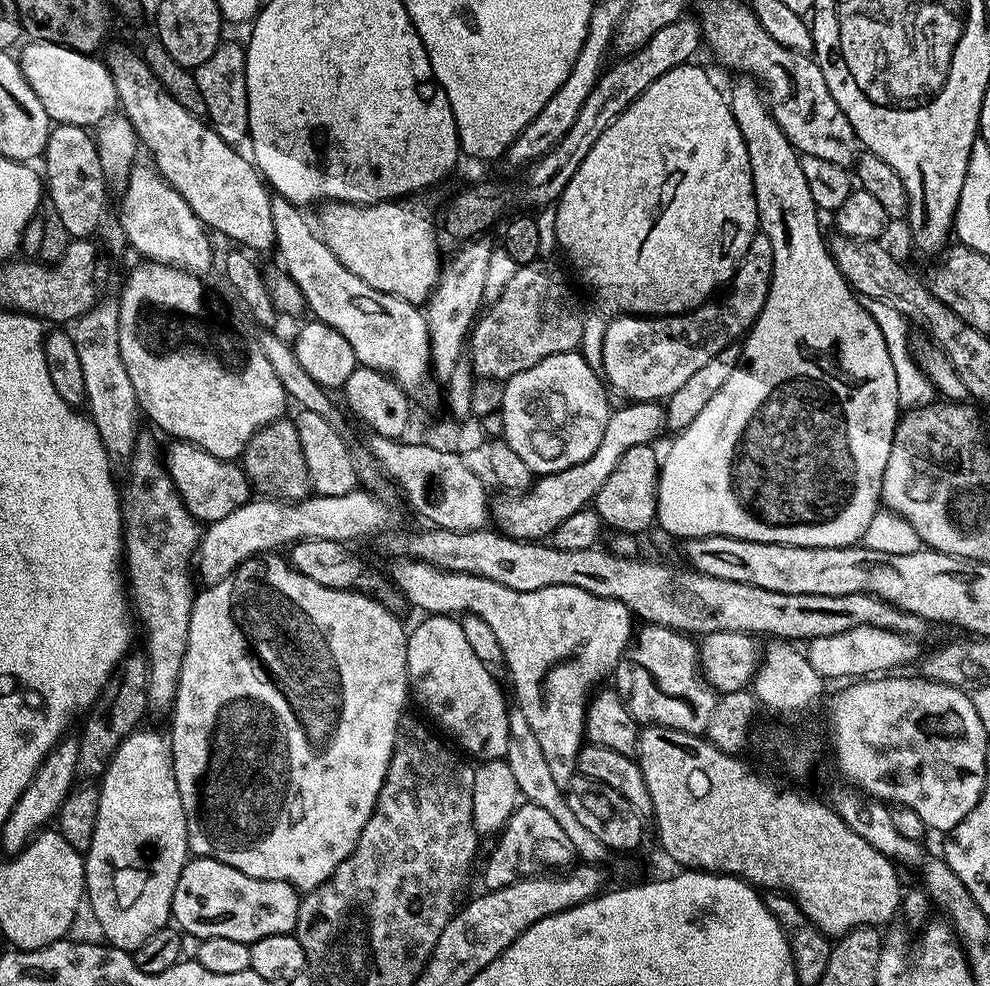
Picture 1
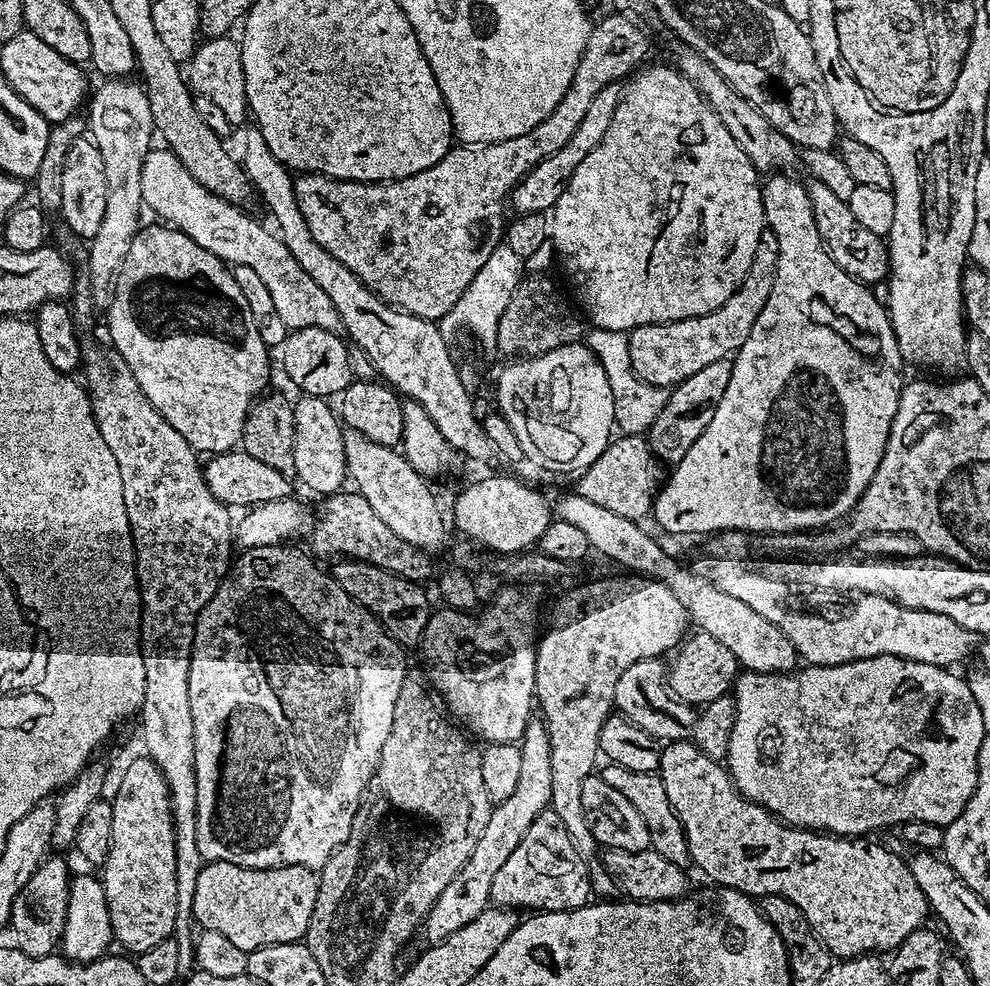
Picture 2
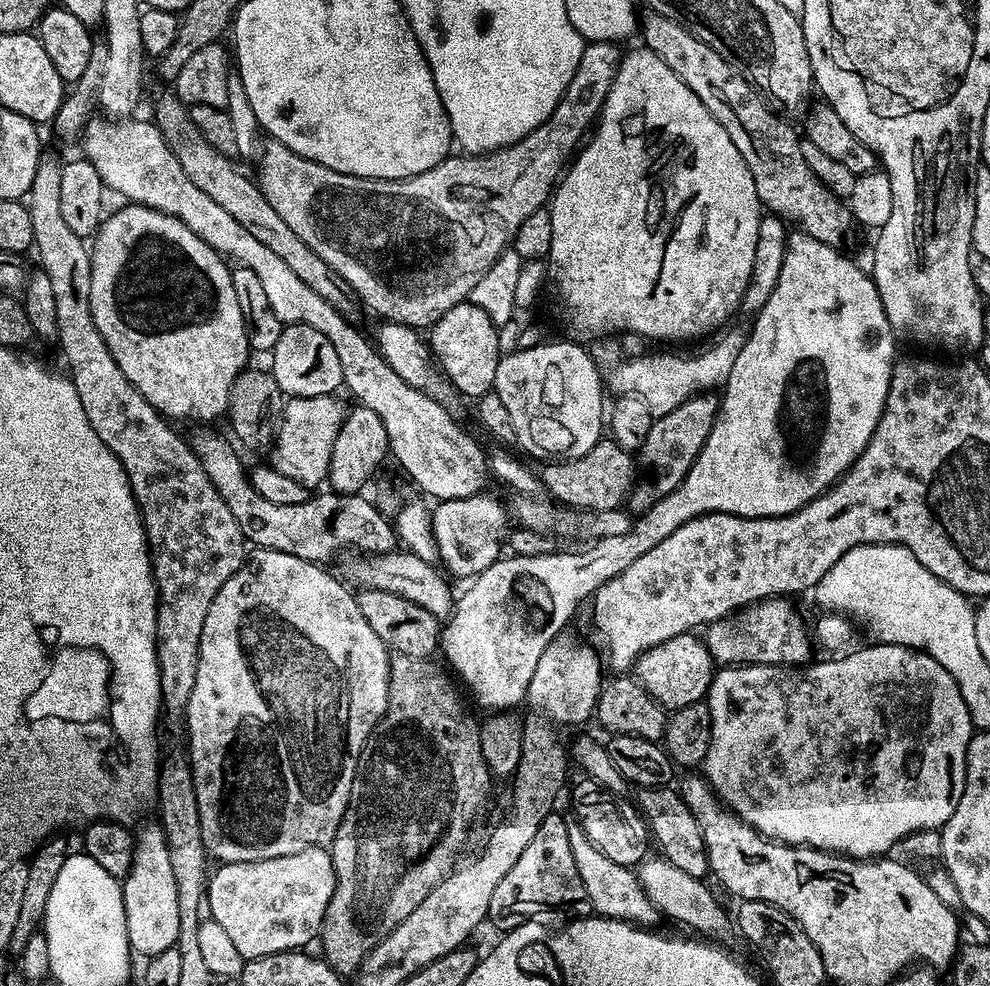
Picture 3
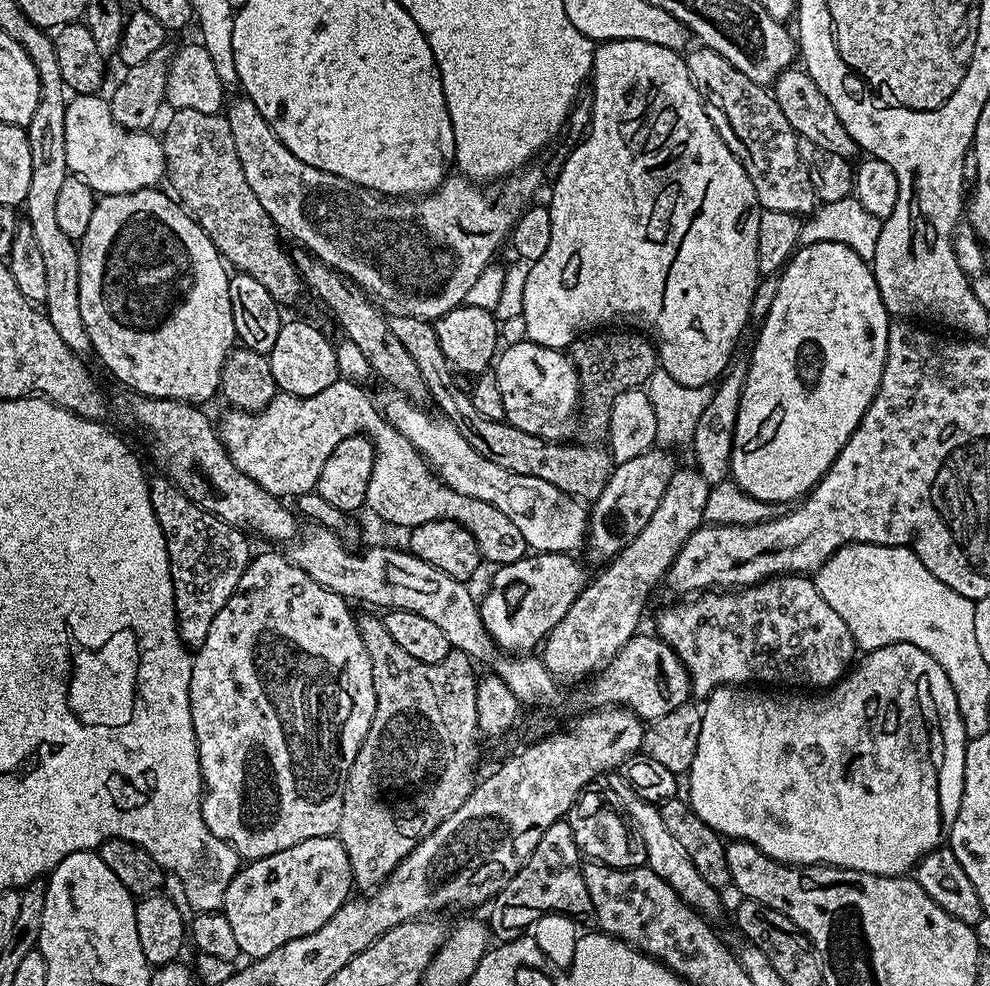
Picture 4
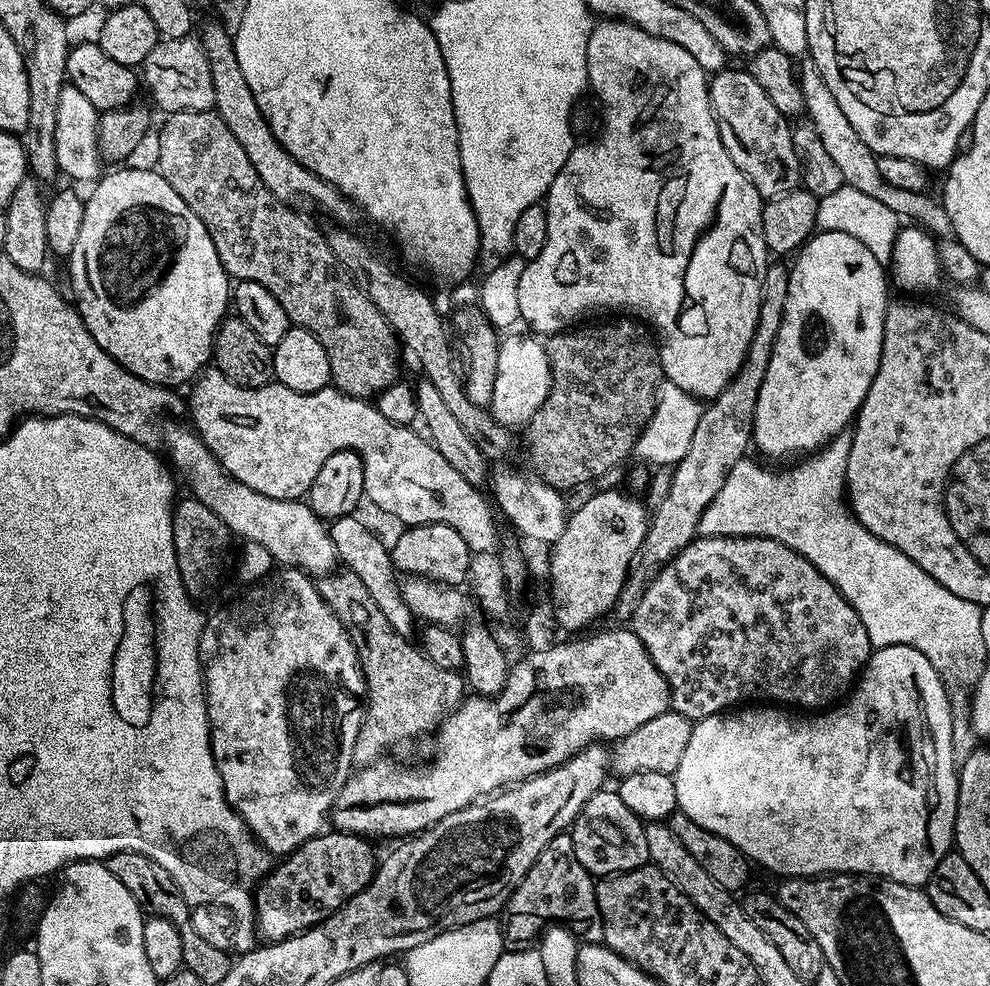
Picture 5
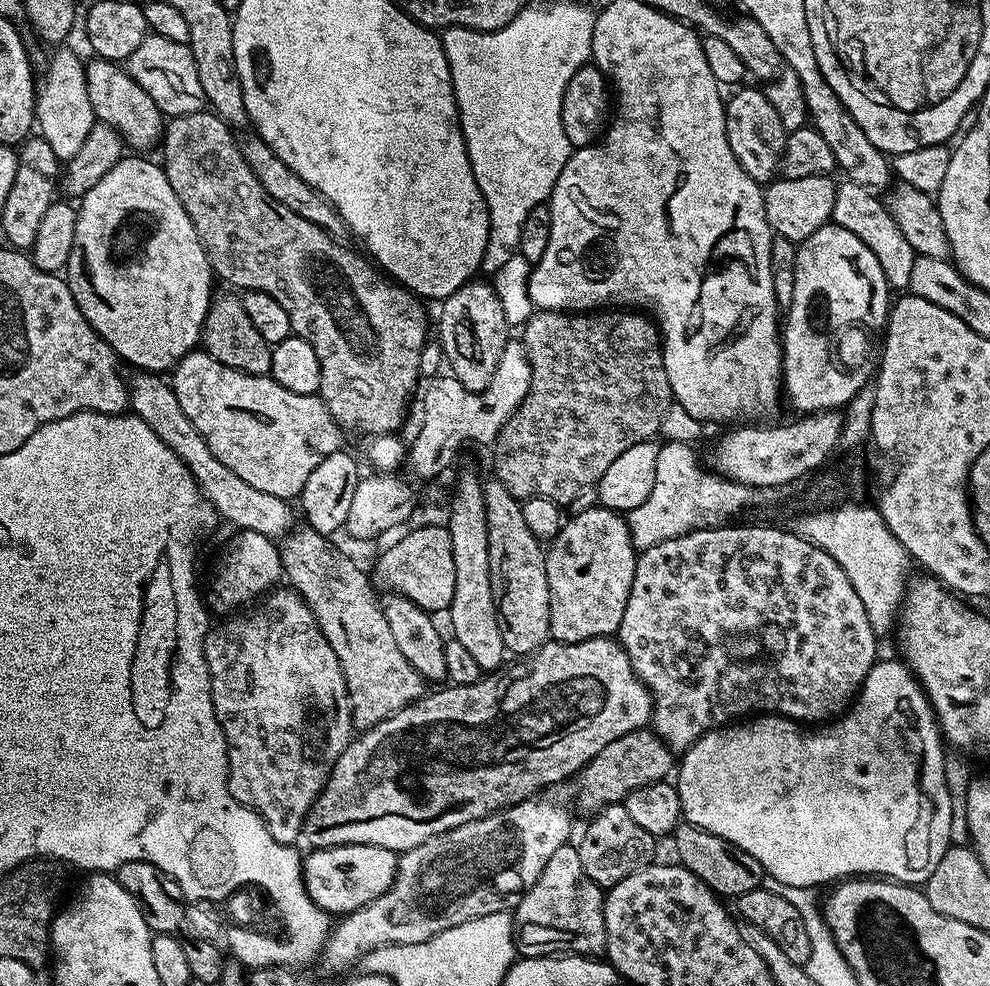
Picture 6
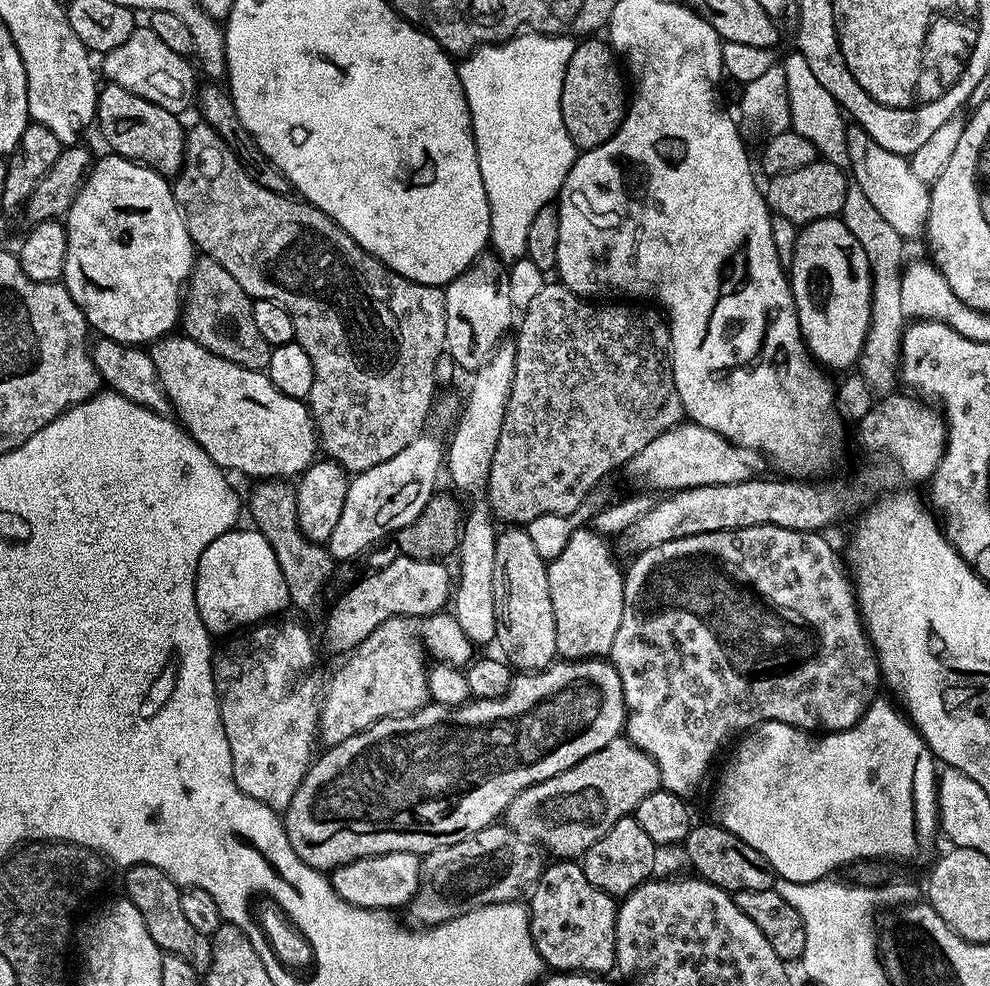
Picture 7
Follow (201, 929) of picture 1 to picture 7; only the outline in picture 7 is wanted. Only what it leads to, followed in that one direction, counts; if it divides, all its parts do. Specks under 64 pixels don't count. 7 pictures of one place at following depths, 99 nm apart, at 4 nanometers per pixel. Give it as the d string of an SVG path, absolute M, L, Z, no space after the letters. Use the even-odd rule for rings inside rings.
M391 852L367 856L341 868L331 869L332 889L356 908L403 909L420 889L421 857L414 852Z

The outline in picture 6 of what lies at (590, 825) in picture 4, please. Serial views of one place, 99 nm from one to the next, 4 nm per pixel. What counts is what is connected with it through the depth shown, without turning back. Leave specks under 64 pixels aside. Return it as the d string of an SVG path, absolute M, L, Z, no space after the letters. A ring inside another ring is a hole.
M623 803L612 804L589 820L592 821L585 826L578 847L582 858L582 870L586 870L586 874L590 874L590 878L595 884L600 885L601 889L613 888L618 882L622 882L622 878L638 874L638 870L657 859L657 837L642 830L642 826L638 826L634 818L630 818Z

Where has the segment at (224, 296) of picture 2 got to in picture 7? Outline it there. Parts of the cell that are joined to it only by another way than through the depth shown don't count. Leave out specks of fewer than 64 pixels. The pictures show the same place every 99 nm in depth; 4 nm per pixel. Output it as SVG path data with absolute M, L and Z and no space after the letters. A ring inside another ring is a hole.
M107 154L93 163L89 173L84 178L84 184L80 187L80 192L74 198L66 217L66 262L64 263L64 274L62 283L64 289L74 298L74 302L82 310L82 314L88 319L89 329L93 333L99 334L105 340L122 342L133 346L151 346L158 340L164 339L173 331L172 328L181 323L182 320L182 293L185 291L188 277L192 274L192 265L194 263L194 245L190 234L186 230L184 216L180 212L178 202L172 193L172 184L165 177L161 176L159 171L148 167L147 164L141 164L135 160L128 160L124 156Z

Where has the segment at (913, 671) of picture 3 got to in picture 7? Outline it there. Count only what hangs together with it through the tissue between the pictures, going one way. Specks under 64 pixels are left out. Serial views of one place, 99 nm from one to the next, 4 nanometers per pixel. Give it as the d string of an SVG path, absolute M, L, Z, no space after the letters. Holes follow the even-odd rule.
M877 698L869 704L864 711L864 716L853 728L847 728L841 732L830 732L817 735L809 734L803 728L795 728L786 722L774 722L767 720L764 724L758 724L751 729L739 741L736 753L728 760L724 768L724 777L716 788L716 800L720 803L719 823L728 832L733 832L746 846L754 846L762 858L772 867L773 873L779 879L789 880L795 884L809 884L815 880L823 880L831 877L835 868L843 864L849 866L857 862L884 862L888 860L912 860L923 848L932 844L932 839L938 836L938 809L936 806L936 782L938 779L938 764L932 751L926 746L926 742L918 734L916 727L908 721L907 716L900 711L899 707L891 699Z

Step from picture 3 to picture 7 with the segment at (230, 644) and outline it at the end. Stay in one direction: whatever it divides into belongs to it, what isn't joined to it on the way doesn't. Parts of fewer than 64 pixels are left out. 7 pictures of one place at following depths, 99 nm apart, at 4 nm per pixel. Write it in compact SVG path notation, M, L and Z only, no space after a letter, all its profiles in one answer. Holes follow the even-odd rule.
M284 619L261 622L225 639L225 644L221 648L219 645L212 658L220 717L226 730L226 742L230 742L234 782L250 798L277 810L290 806L302 778L312 765L320 731L318 688L316 692L315 682L304 677L316 660L316 652L312 649L307 630L292 620Z

